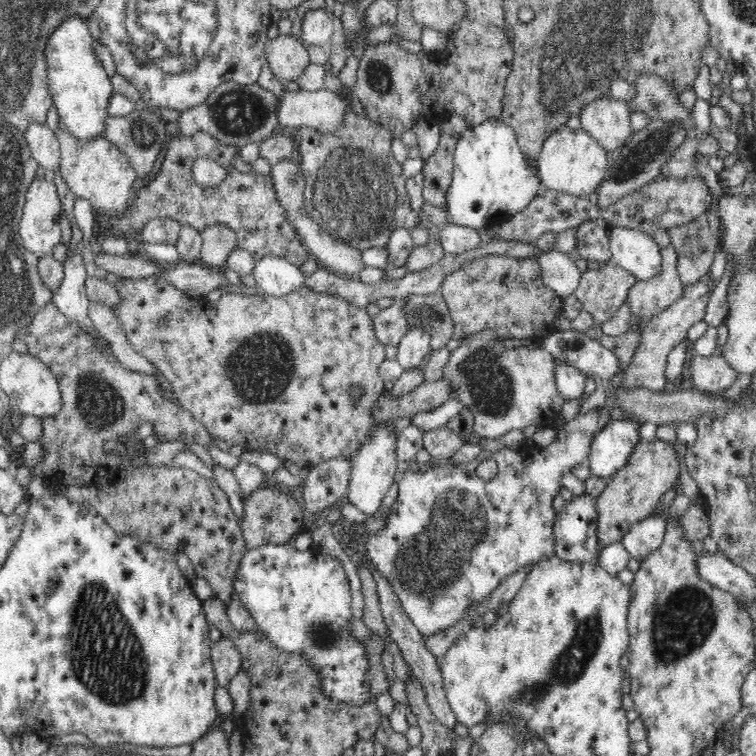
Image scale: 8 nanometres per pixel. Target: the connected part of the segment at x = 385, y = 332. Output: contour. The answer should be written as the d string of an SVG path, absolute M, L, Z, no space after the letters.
M396 300L391 306L382 309L380 313L373 316L373 329L378 342L383 345L398 346L400 339L408 332L408 322L406 321L406 311L404 310L406 301Z

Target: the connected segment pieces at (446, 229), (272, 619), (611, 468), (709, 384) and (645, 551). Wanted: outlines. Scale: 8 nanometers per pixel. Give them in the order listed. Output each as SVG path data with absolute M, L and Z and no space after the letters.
M448 224L440 228L440 244L446 253L463 253L475 249L483 240L482 231Z
M290 541L247 549L237 566L233 588L256 623L256 630L262 632L276 649L307 658L307 662L311 663L319 674L321 694L335 700L336 703L360 708L364 707L372 696L371 688L366 681L371 660L368 660L367 648L350 632L352 594L348 582L340 561L320 551L320 547L314 546L314 549L302 551L296 549Z
M610 420L605 428L596 434L587 458L591 472L591 479L600 478L610 479L615 472L618 472L629 459L630 454L641 441L638 435L639 424L636 421L629 420Z
M694 354L688 362L688 370L693 387L710 393L728 390L738 375L722 355L700 357Z
M657 512L632 524L621 542L626 547L630 558L642 562L651 552L660 548L666 530L667 521L662 514Z

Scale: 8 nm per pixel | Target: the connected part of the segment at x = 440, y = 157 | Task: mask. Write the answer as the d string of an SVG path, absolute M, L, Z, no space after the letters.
M452 121L444 125L437 149L423 166L424 184L421 188L423 197L430 204L444 208L445 192L452 180L455 148L461 130L468 124Z

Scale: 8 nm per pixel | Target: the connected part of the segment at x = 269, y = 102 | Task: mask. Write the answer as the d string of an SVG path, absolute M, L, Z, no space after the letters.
M232 79L216 85L200 104L182 111L178 123L182 135L204 130L226 145L242 147L250 142L261 142L279 127L278 108L279 97L272 91L260 87L257 82L240 85Z

